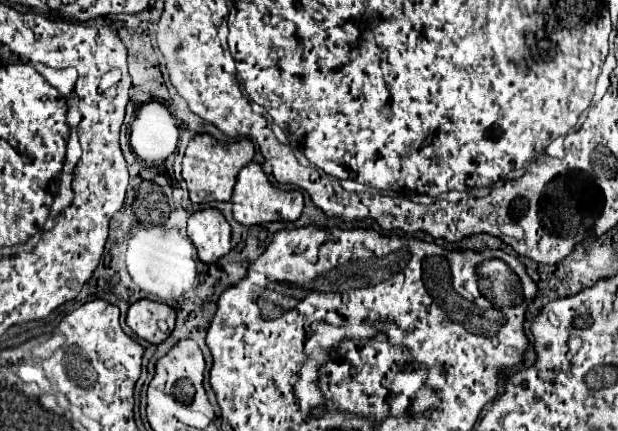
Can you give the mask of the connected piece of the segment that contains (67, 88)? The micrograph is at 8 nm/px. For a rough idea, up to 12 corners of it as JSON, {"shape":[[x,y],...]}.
{"shape":[[35,68],[61,96],[73,92],[75,68]]}

